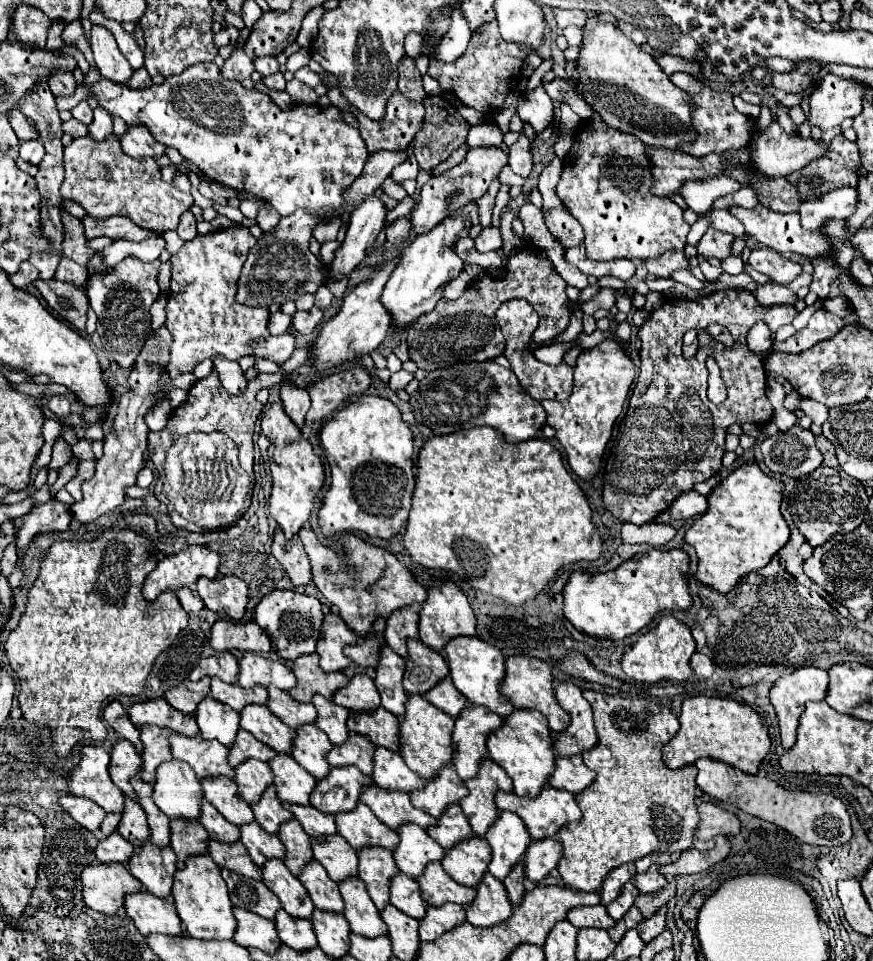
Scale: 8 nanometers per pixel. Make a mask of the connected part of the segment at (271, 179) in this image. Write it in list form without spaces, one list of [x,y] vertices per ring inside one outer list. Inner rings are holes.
[[[211,62],[193,64],[179,76],[169,76],[163,84],[153,84],[145,90],[131,90],[125,84],[111,84],[111,80],[99,78],[91,88],[91,94],[97,96],[99,104],[107,112],[123,118],[129,126],[145,124],[157,142],[177,148],[181,156],[201,168],[209,180],[225,184],[241,194],[257,196],[269,202],[281,216],[289,216],[297,208],[305,208],[311,214],[331,218],[339,208],[343,208],[343,192],[347,192],[351,182],[363,174],[369,160],[369,152],[359,130],[341,120],[339,108],[329,106],[327,110],[321,110],[319,106],[299,104],[293,110],[281,110],[267,94],[255,88],[247,90],[239,82],[221,78],[219,68]]]

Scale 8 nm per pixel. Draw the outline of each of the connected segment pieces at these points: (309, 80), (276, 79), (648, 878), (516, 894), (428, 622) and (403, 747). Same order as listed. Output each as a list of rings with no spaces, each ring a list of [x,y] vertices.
[[[305,66],[305,68],[301,68],[301,70],[297,70],[293,76],[295,76],[297,80],[301,80],[303,84],[311,86],[311,88],[315,88],[315,86],[319,86],[319,84],[321,84],[321,78],[319,78],[319,74],[311,72],[307,66]]]
[[[281,72],[271,74],[271,76],[265,76],[263,82],[265,82],[267,88],[275,88],[275,90],[285,90],[285,84],[287,84],[287,80],[285,80],[285,76]]]
[[[651,866],[647,872],[637,874],[633,884],[639,888],[639,892],[657,892],[665,886],[665,878],[659,874],[659,866]]]
[[[519,862],[519,864],[515,864],[515,868],[507,874],[507,878],[503,880],[503,884],[505,884],[507,892],[509,892],[509,900],[511,900],[513,906],[521,904],[521,898],[523,898],[523,892],[525,892],[525,888],[523,888],[523,878],[525,878],[525,874],[523,874],[523,862]]]
[[[445,580],[439,586],[427,590],[427,600],[423,602],[419,616],[419,638],[429,648],[441,652],[443,646],[455,636],[475,636],[475,616],[467,596],[451,580]]]
[[[407,696],[405,714],[399,724],[399,754],[403,756],[405,764],[413,772],[417,772],[423,780],[433,778],[443,764],[451,762],[453,724],[455,724],[455,718],[447,716],[445,712],[439,712],[439,708],[435,708],[433,704],[427,704],[423,696]]]

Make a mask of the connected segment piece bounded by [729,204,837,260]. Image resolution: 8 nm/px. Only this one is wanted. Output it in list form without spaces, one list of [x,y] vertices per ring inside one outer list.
[[[757,204],[751,210],[745,210],[745,208],[729,208],[729,212],[743,222],[747,234],[755,242],[759,242],[759,244],[763,244],[763,246],[767,246],[767,248],[771,248],[771,250],[775,250],[779,254],[801,254],[801,256],[805,256],[809,260],[815,260],[815,258],[833,256],[837,252],[835,246],[829,244],[827,236],[823,236],[823,232],[819,232],[819,230],[815,230],[815,232],[805,230],[801,226],[799,214],[779,214],[779,212],[773,212],[773,210],[769,210],[769,208],[761,206],[761,204]]]

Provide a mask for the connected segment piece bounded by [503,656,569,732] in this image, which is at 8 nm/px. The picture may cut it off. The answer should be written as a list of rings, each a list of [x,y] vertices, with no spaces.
[[[509,656],[505,660],[505,668],[507,668],[507,676],[503,680],[503,696],[507,696],[515,704],[515,708],[539,710],[547,718],[551,732],[561,732],[563,728],[567,728],[569,716],[555,700],[553,676],[549,666],[543,660],[531,658],[531,656]]]

